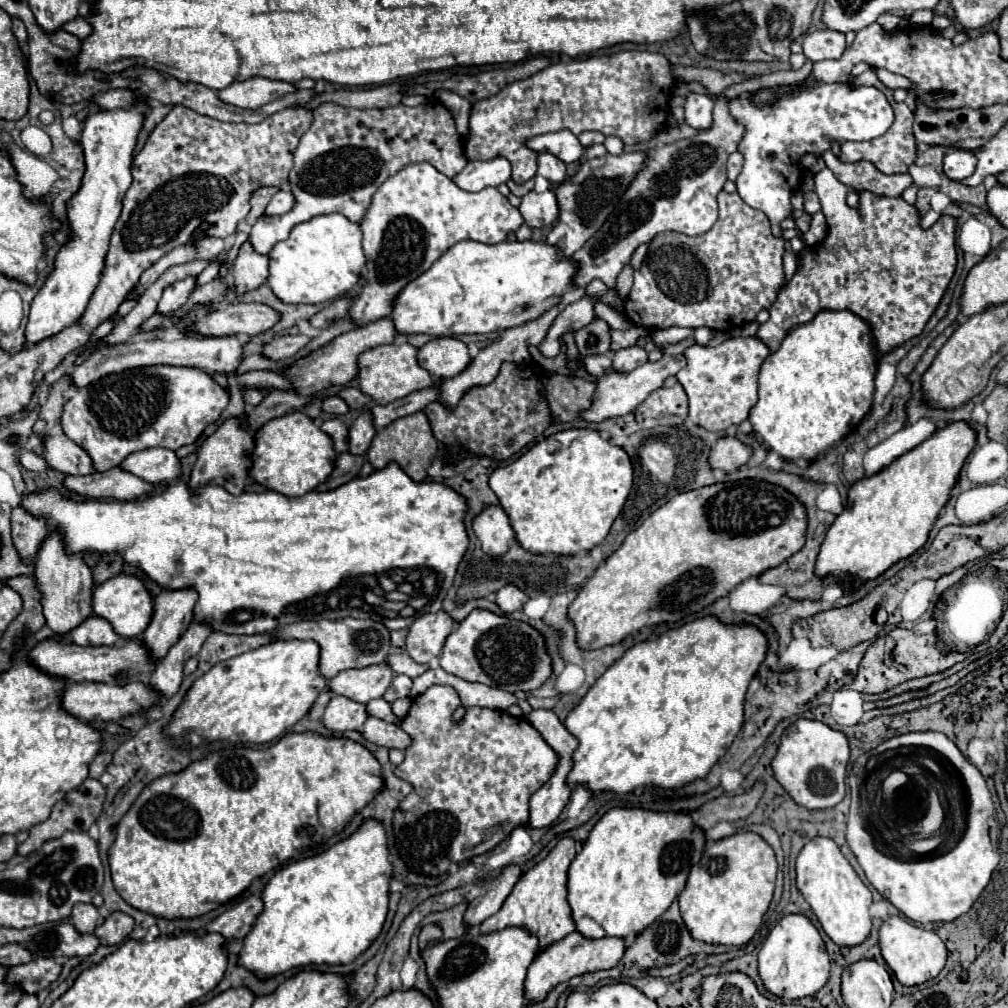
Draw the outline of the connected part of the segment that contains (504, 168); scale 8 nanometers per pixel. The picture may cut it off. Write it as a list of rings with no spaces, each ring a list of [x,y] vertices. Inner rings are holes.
[[[494,158],[488,162],[468,162],[466,168],[452,180],[466,192],[478,192],[488,186],[500,186],[510,180],[510,162],[506,158]]]

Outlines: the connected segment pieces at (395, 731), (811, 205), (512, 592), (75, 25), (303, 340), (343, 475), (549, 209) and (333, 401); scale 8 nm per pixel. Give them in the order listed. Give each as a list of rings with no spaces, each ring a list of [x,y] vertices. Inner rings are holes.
[[[368,718],[362,734],[366,736],[366,740],[378,746],[400,748],[400,750],[406,750],[406,746],[410,746],[410,736],[400,726],[382,722],[380,718]]]
[[[804,192],[804,212],[806,214],[814,214],[820,210],[820,202],[818,202],[818,194],[816,192]]]
[[[510,584],[502,586],[502,590],[498,590],[498,596],[496,596],[496,604],[504,614],[512,614],[514,610],[520,610],[526,602],[528,602],[526,594],[522,594],[518,586],[510,586]]]
[[[82,6],[78,20],[66,22],[66,24],[62,24],[62,28],[64,28],[66,32],[70,32],[70,34],[74,34],[74,36],[78,36],[78,38],[86,38],[86,36],[92,32],[92,28],[90,28],[90,24],[84,20],[84,12],[86,12],[86,10],[84,10],[84,6]]]
[[[274,336],[270,342],[264,344],[262,356],[276,362],[282,362],[286,358],[292,358],[300,348],[304,348],[310,342],[308,336]]]
[[[344,452],[344,454],[338,454],[336,462],[334,462],[334,470],[330,474],[330,478],[322,484],[318,484],[316,490],[334,490],[342,484],[346,484],[348,480],[356,478],[360,468],[362,468],[362,462],[364,462],[364,456],[352,456],[350,452]]]
[[[534,190],[528,192],[522,198],[522,204],[518,210],[530,228],[552,226],[554,220],[558,220],[558,200],[552,190],[546,190],[542,194]]]
[[[330,396],[330,398],[324,400],[322,410],[328,412],[328,414],[336,414],[336,416],[340,416],[340,414],[346,414],[350,408],[348,408],[348,404],[346,404],[340,396]]]

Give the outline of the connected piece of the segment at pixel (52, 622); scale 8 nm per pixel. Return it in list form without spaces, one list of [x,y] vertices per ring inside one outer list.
[[[50,534],[38,548],[36,556],[36,582],[42,592],[42,606],[46,624],[54,634],[62,636],[68,630],[82,624],[92,614],[92,574],[84,562],[84,554],[66,554],[62,546],[62,534]]]

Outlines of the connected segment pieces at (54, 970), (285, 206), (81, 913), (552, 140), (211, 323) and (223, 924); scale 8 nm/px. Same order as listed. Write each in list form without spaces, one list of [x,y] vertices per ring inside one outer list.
[[[36,958],[32,962],[12,966],[8,970],[8,982],[22,986],[28,994],[36,994],[54,982],[60,976],[60,970],[62,964],[58,964],[54,958]]]
[[[278,190],[270,204],[266,206],[266,214],[286,214],[294,208],[294,194],[290,190]]]
[[[76,904],[70,922],[76,926],[78,932],[94,932],[104,922],[104,918],[94,904]]]
[[[560,130],[560,132],[550,132],[550,134],[542,134],[536,136],[532,140],[526,142],[528,148],[542,152],[542,150],[550,150],[550,154],[554,154],[556,158],[560,158],[566,164],[578,162],[584,148],[578,142],[578,138],[570,132],[570,130]]]
[[[232,302],[228,304],[224,310],[218,312],[210,312],[206,314],[206,318],[198,318],[198,322],[194,322],[194,330],[198,330],[196,336],[204,336],[204,338],[222,338],[222,334],[246,334],[246,336],[256,336],[260,332],[270,330],[276,322],[278,322],[278,312],[272,310],[270,306],[264,304],[242,304],[242,302]]]
[[[252,894],[222,912],[206,928],[206,932],[220,932],[226,938],[226,944],[238,942],[250,932],[250,926],[254,926],[254,918],[258,918],[258,914],[262,914],[262,896]]]

